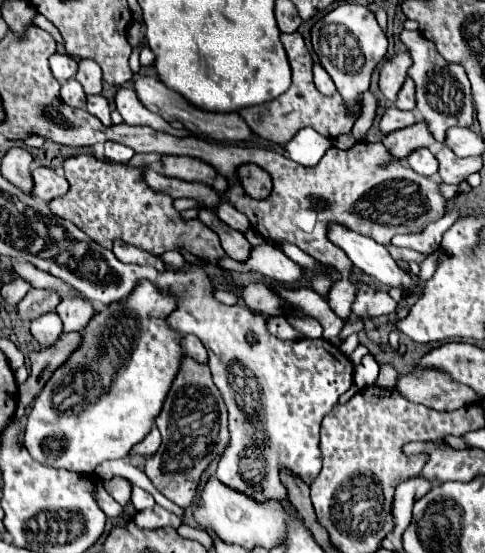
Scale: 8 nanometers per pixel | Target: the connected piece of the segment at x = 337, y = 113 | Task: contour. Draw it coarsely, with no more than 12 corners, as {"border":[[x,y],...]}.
{"border":[[299,32],[281,34],[291,88],[239,110],[261,138],[285,144],[301,128],[351,134],[345,100],[323,96]]}

